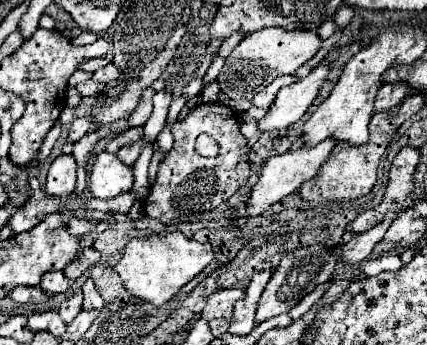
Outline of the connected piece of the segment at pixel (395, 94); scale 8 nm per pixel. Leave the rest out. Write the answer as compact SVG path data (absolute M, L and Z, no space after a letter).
M395 83L395 85L383 85L379 91L377 91L377 97L375 97L375 105L373 105L373 111L375 113L381 113L381 111L387 111L395 105L399 105L411 91L407 91L407 87L403 87L403 83Z

